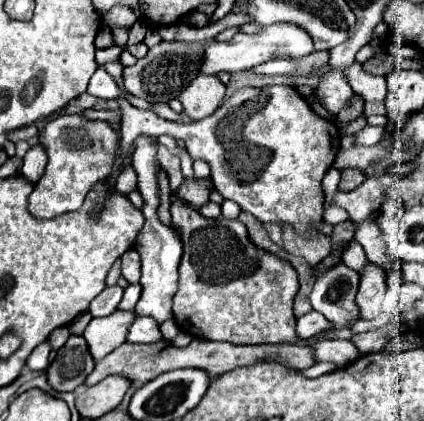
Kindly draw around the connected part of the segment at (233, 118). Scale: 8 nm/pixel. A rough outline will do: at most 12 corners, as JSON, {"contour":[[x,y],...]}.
{"contour":[[241,87],[211,117],[115,99],[121,147],[183,139],[261,223],[323,235],[339,129],[295,87]]}

